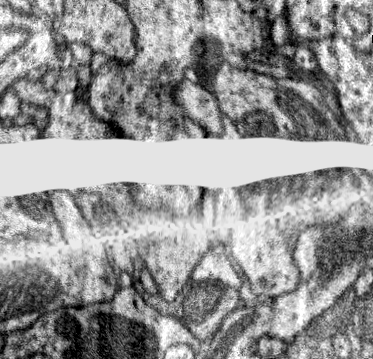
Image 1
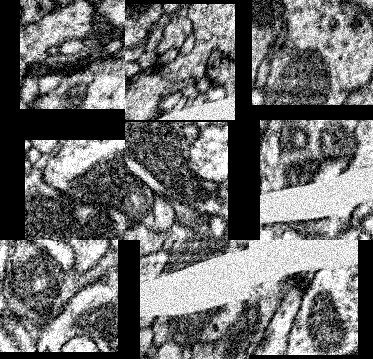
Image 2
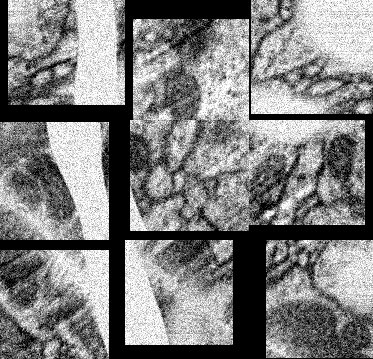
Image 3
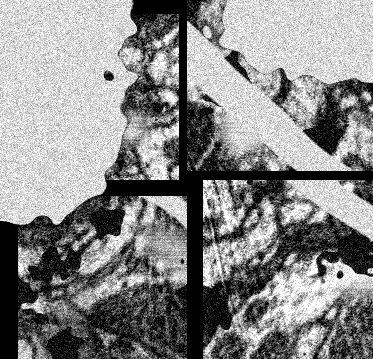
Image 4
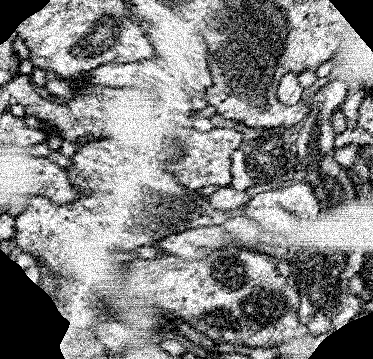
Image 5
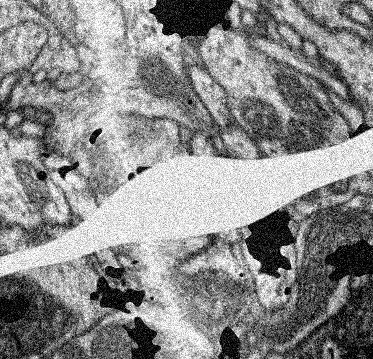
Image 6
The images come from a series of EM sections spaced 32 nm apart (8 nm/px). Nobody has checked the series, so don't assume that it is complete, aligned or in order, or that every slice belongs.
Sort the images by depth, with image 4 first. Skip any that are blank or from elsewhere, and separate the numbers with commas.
4, 2, 5, 6, 3, 1

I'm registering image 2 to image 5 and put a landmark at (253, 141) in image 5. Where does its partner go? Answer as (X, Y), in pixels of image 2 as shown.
(65, 286)

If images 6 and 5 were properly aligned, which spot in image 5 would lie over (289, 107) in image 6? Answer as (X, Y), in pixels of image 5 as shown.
(229, 306)

